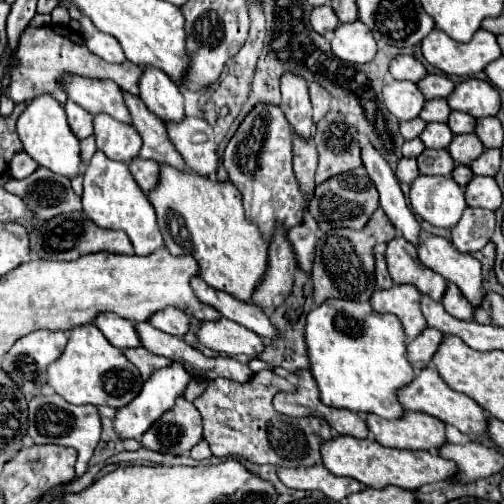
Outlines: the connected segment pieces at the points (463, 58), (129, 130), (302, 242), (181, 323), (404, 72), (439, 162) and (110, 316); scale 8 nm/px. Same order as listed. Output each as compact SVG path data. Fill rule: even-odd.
M432 29L432 33L422 41L422 55L430 65L446 75L464 77L484 71L488 63L502 57L502 51L496 43L496 35L486 29L478 29L470 43L458 43L444 31Z
M106 113L94 115L94 137L102 153L124 163L132 161L142 147L142 137L132 125L116 121Z
M310 213L304 215L304 221L302 225L298 227L292 227L288 231L288 241L294 249L294 255L296 255L296 261L298 261L298 267L310 275L312 271L312 263L310 263L310 257L314 253L314 239L316 239L316 221Z
M176 307L160 309L160 313L154 313L148 323L152 323L156 329L170 333L170 335L184 335L188 331L188 315Z
M398 55L390 63L390 73L394 79L406 79L418 83L424 79L428 73L420 61L416 61L412 55Z
M426 149L418 157L418 169L422 175L450 175L454 167L456 163L446 149L440 149L440 151Z
M100 313L100 317L96 317L94 325L118 349L138 347L140 345L140 339L138 339L138 335L134 331L134 323L126 321L122 317L116 317L114 313Z

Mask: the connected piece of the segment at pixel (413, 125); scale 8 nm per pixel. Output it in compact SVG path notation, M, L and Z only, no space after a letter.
M412 119L412 121L404 121L400 123L400 133L404 135L404 139L414 139L414 137L420 137L420 133L424 131L426 123L422 119Z

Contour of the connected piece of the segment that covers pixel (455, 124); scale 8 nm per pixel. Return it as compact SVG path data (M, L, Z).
M452 111L448 117L448 127L452 129L454 135L474 133L474 125L476 125L476 119L468 113L462 113L462 111Z

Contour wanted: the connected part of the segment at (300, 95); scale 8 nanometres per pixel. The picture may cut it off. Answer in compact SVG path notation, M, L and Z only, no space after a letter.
M284 73L280 79L282 85L282 109L290 127L308 137L312 133L312 103L308 95L308 81L296 73Z

